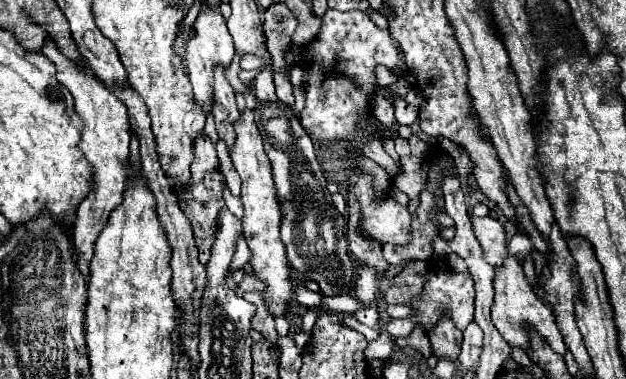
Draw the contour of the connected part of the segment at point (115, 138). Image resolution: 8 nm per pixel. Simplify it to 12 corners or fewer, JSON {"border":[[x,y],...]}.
{"border":[[55,43],[41,51],[75,99],[91,191],[73,243],[89,275],[95,239],[129,183],[127,107]]}

